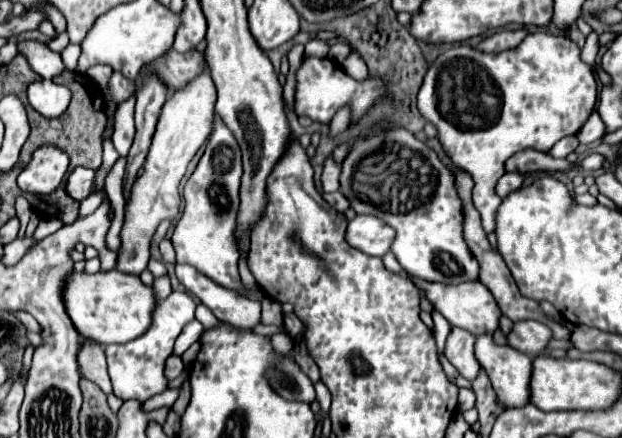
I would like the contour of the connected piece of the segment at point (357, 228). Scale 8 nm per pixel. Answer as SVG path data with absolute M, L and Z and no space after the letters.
M357 215L353 221L347 223L345 231L345 239L351 247L375 257L383 257L389 251L393 237L395 231L373 215Z

